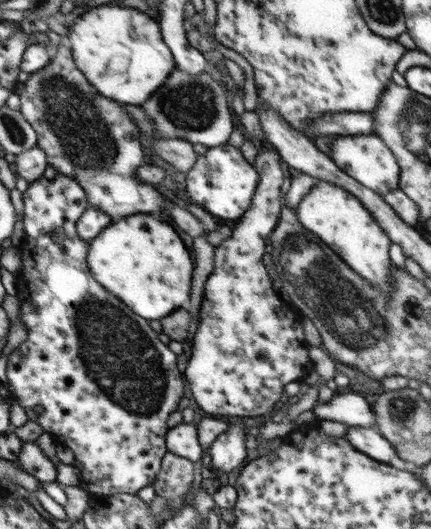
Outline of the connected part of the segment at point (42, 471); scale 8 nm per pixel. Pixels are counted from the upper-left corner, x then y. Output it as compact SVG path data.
M22 443L22 451L17 463L39 482L56 481L57 470L54 462L43 454L36 443Z

